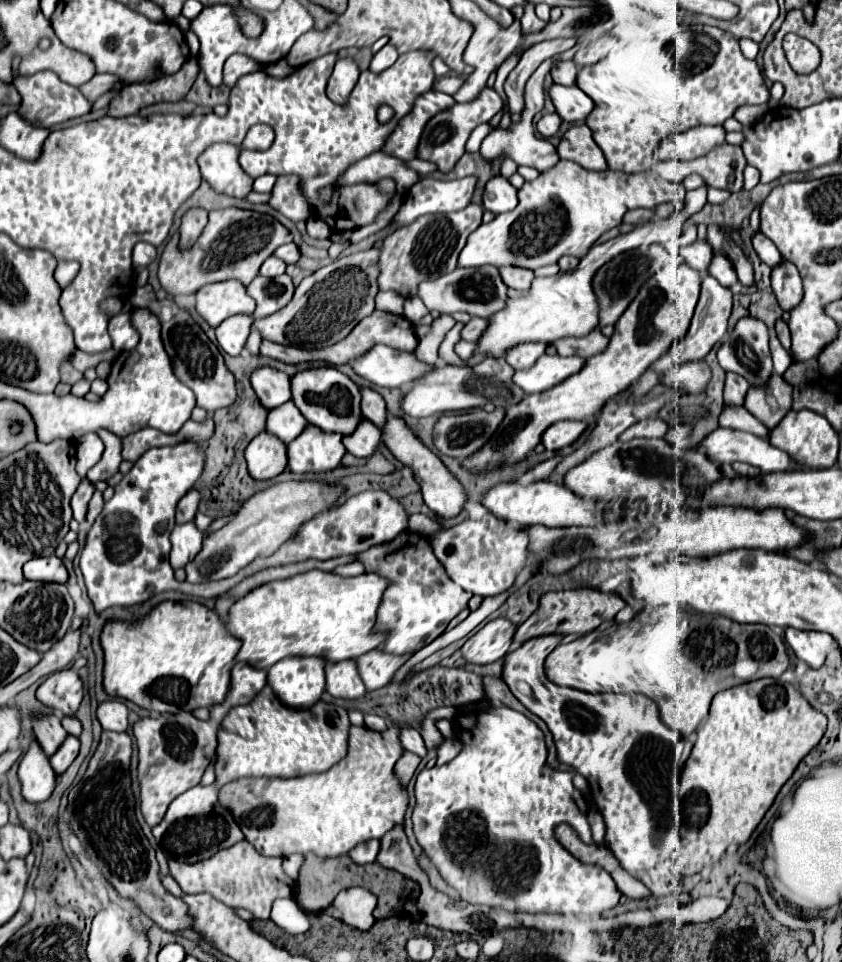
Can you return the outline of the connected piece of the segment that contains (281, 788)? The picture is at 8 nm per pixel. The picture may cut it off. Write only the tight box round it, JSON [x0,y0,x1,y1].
[218,724,408,858]

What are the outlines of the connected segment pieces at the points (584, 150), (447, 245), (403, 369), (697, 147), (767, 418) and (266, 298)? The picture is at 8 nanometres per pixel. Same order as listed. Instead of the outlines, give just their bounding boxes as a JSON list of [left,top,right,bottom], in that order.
[[558,124,608,170],[378,204,482,298],[352,344,436,388],[656,126,726,160],[746,374,792,430],[246,274,294,320]]

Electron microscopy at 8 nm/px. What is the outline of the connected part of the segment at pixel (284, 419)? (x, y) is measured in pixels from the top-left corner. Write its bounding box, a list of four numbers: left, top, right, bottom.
[266,400,308,444]

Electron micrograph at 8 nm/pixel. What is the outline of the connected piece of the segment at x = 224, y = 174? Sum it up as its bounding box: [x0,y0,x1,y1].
[198,144,252,198]

